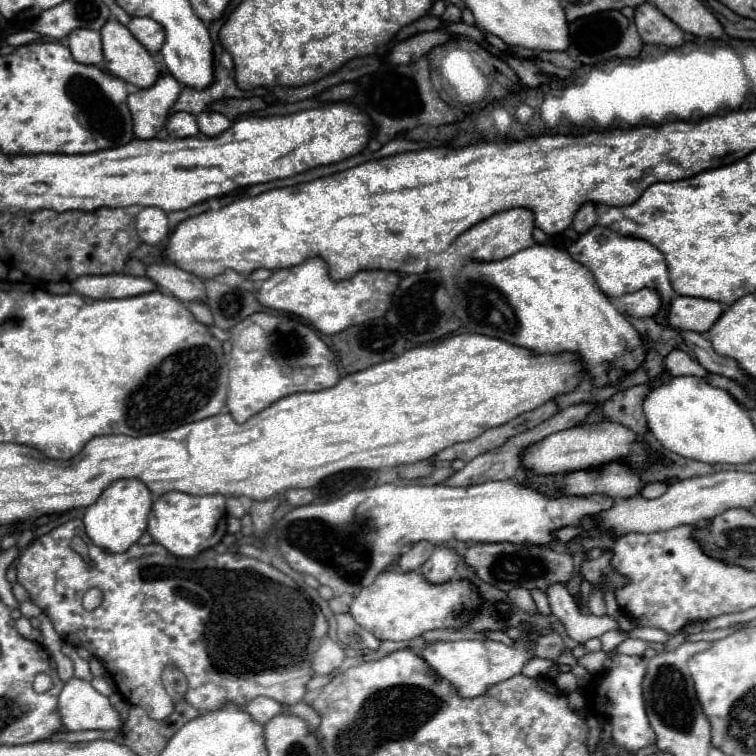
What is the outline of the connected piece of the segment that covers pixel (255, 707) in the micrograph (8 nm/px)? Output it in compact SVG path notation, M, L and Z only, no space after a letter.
M254 698L252 702L248 702L244 706L244 712L252 716L252 720L260 722L260 724L266 724L270 718L278 716L280 714L280 704L276 700L270 700L270 698Z

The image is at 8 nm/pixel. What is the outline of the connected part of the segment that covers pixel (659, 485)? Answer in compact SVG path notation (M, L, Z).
M652 482L652 484L646 484L640 494L646 498L658 498L664 492L666 492L666 482Z

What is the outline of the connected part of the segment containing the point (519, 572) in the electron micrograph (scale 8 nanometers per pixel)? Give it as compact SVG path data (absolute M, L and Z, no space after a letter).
M476 544L468 548L464 560L482 582L496 586L504 592L510 592L516 586L526 588L526 590L540 588L542 592L546 592L548 586L556 582L568 582L574 576L574 558L570 554L562 554L552 548L544 548L544 546Z

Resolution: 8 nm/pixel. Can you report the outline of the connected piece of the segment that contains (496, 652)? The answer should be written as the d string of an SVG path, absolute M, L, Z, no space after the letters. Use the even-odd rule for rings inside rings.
M490 640L432 642L420 652L420 656L426 660L430 670L438 676L438 680L446 680L462 698L478 698L486 694L492 686L520 674L522 666L532 658L528 644L516 642L516 646L510 648L502 642L490 642Z

